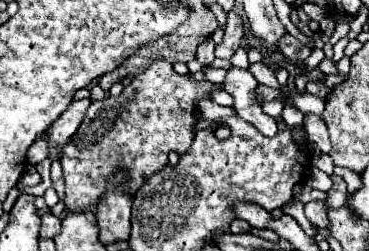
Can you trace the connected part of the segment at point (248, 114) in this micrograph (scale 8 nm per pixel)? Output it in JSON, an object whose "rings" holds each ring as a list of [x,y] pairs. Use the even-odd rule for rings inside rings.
{"rings":[[[230,68],[222,86],[234,98],[234,110],[240,118],[252,122],[264,136],[274,136],[278,132],[276,120],[264,114],[262,106],[256,102],[258,80],[252,76],[250,70]]]}

